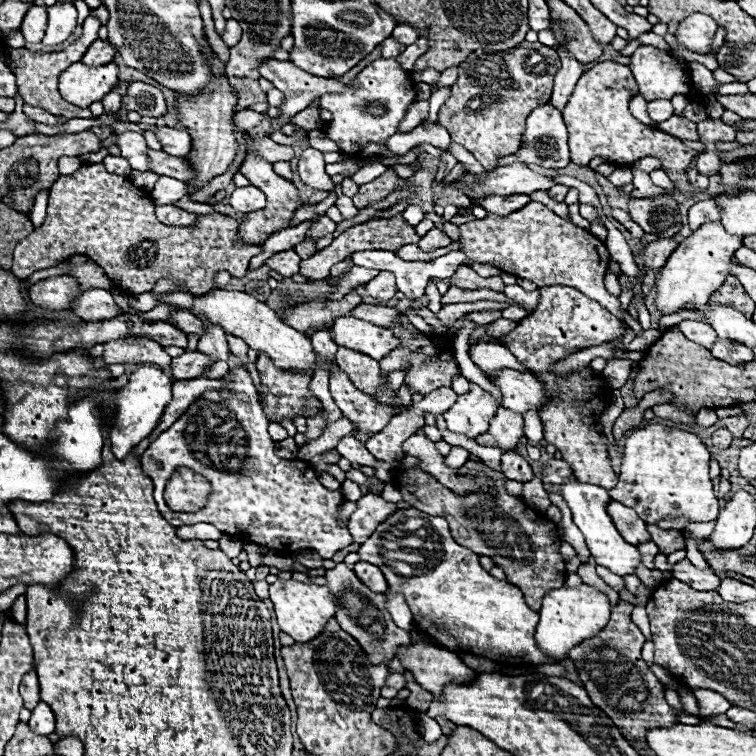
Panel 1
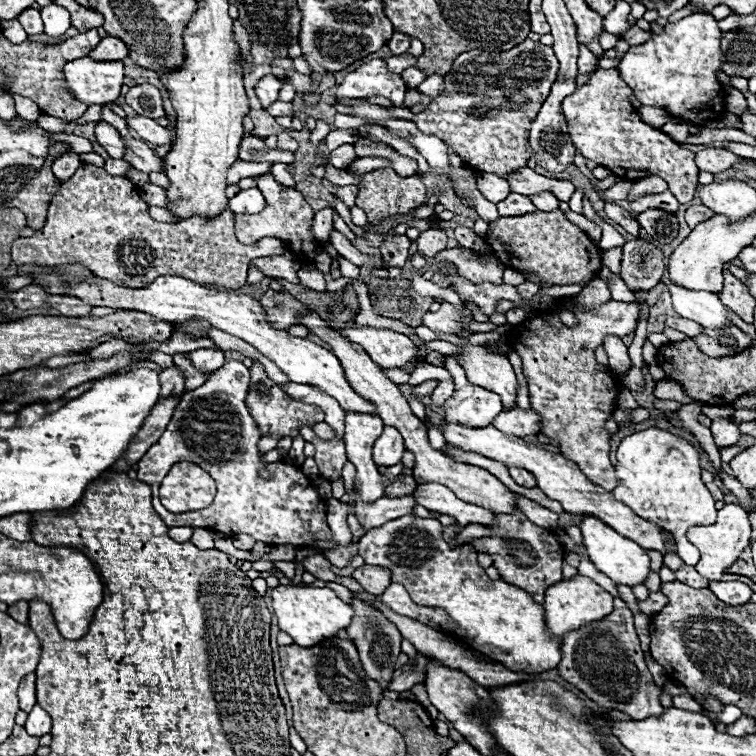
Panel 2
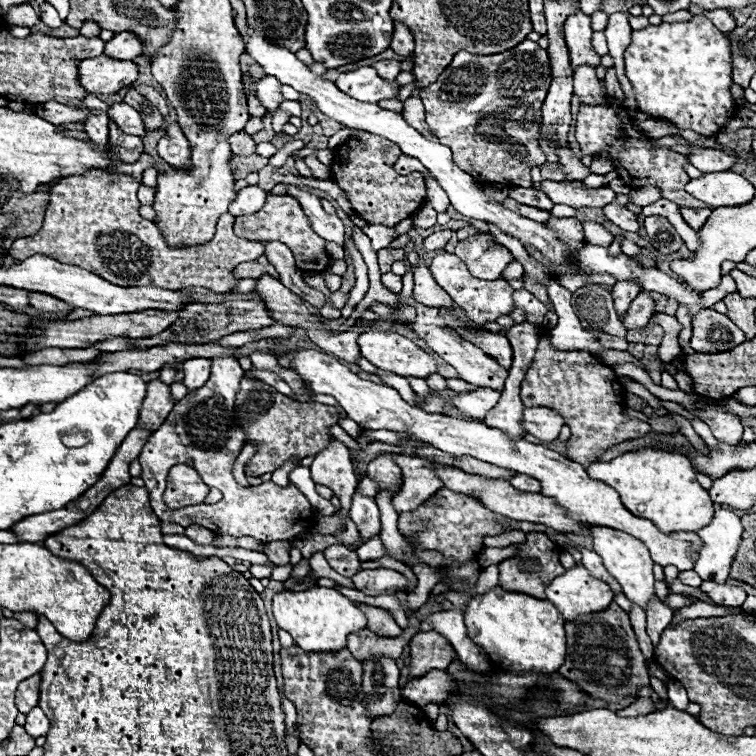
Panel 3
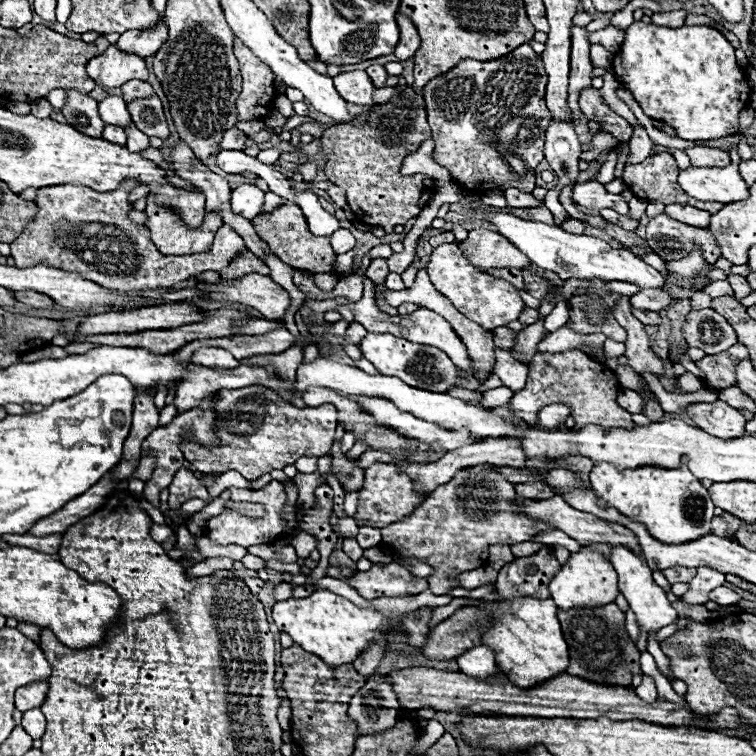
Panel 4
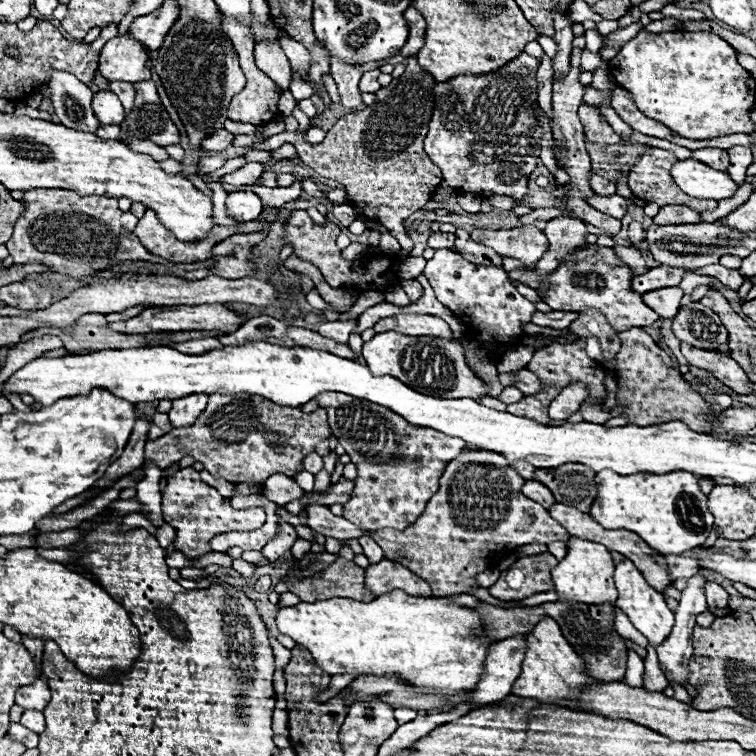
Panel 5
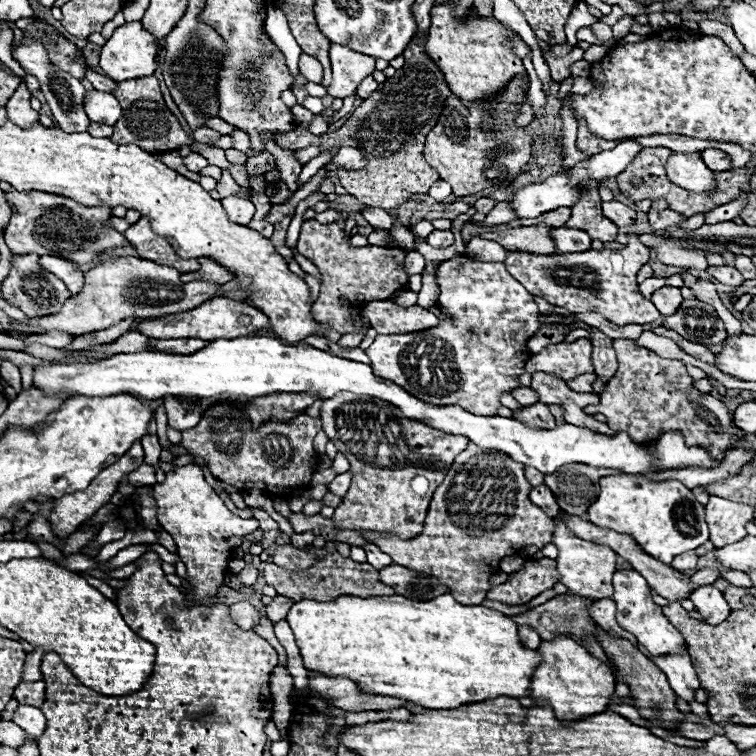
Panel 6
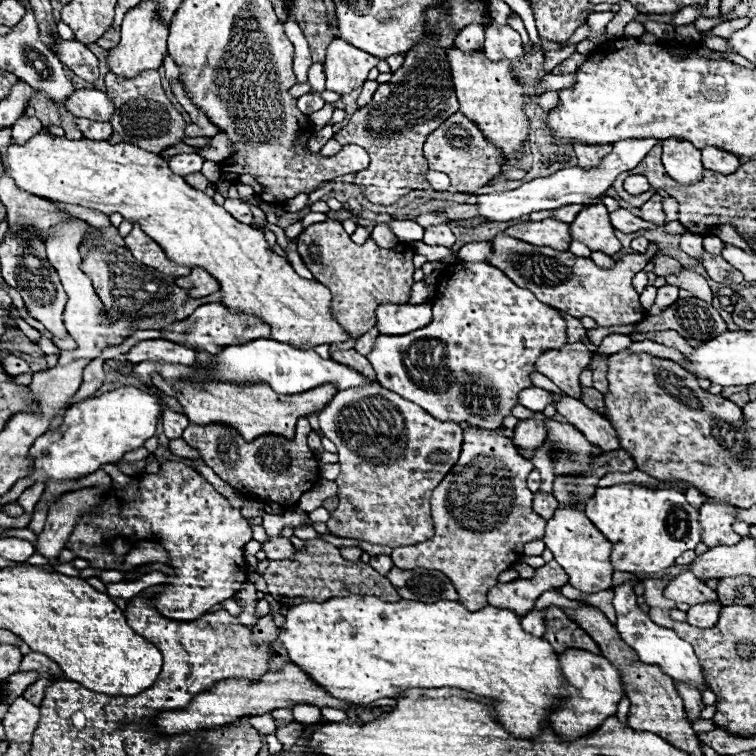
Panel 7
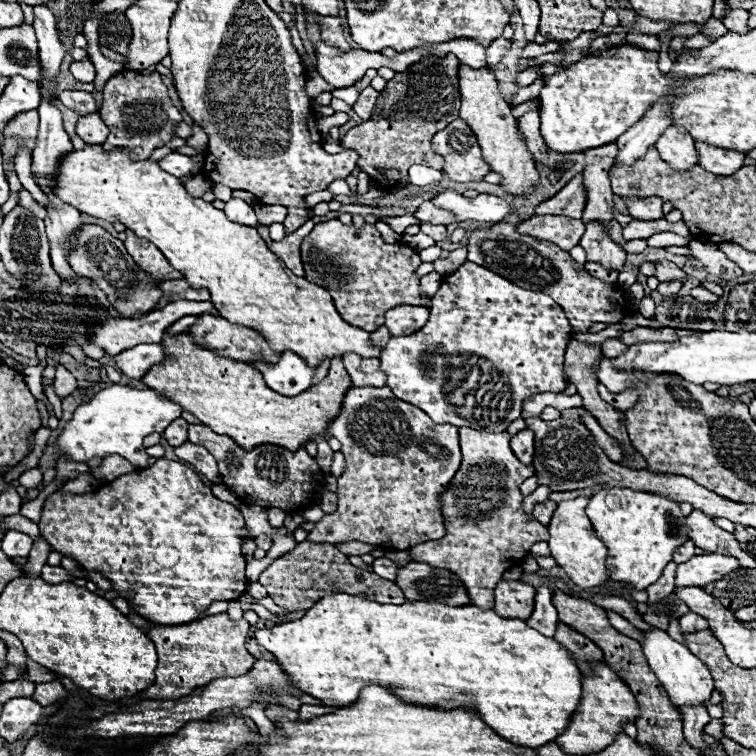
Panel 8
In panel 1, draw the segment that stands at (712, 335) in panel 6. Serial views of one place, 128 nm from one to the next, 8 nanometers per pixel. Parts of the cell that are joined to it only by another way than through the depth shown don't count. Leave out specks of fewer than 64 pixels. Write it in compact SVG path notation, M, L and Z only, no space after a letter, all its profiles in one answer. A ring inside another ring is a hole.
M718 340L718 344L714 344L714 348L710 348L710 352L714 358L720 358L730 364L742 364L742 362L754 360L752 350L734 340Z

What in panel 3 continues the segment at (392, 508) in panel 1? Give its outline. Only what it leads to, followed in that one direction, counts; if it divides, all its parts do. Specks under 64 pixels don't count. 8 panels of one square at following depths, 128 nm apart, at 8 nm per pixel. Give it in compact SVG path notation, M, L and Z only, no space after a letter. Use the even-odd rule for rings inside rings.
M398 454L394 462L402 468L402 474L404 474L402 490L392 500L392 506L398 514L418 508L436 490L442 488L442 480L438 480L434 466L426 458L410 458L410 456Z

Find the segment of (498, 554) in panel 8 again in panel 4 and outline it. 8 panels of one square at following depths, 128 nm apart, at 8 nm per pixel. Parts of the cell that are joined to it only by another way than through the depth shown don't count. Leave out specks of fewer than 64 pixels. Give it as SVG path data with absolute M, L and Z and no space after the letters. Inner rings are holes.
M478 464L474 468L464 468L462 472L456 472L450 482L442 484L442 488L436 488L430 496L426 496L426 500L416 508L416 512L406 516L402 522L394 522L382 528L382 542L394 552L402 552L404 556L414 556L430 564L434 568L434 572L428 576L430 590L432 594L442 596L448 594L452 588L460 586L458 576L462 572L482 566L482 560L488 558L490 546L494 544L514 546L518 542L528 542L532 536L556 530L552 524L542 524L542 520L530 520L528 516L524 516L522 508L514 508L514 500L518 500L514 484L510 484L504 476L498 476L496 466ZM350 516L338 518L338 522L336 522L336 526L332 530L336 532L338 538L354 538L358 534L358 526Z

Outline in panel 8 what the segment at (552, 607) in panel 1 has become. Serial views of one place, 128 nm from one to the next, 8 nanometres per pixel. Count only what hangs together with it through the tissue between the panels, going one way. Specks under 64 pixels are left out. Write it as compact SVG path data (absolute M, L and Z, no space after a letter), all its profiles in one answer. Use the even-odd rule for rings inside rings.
M578 496L572 500L562 500L558 502L552 522L550 522L550 552L552 558L558 562L560 568L568 574L568 578L580 586L580 588L594 588L600 586L608 574L604 568L606 560L606 546L596 538L592 524L586 516L586 504L590 502L590 496Z

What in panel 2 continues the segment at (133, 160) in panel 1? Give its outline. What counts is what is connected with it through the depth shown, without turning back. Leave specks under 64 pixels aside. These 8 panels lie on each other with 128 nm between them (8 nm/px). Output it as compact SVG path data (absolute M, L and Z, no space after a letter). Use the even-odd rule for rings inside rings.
M100 120L98 126L96 126L96 140L98 140L100 146L104 146L108 150L108 154L112 158L122 158L124 156L124 142L122 142L118 130L114 130L104 120Z

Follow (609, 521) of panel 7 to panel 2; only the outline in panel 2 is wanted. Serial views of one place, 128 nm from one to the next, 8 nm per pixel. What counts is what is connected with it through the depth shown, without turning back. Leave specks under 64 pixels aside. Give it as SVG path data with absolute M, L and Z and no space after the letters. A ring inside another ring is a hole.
M648 428L624 438L616 452L616 460L614 472L618 486L612 490L614 498L628 504L644 520L672 532L677 555L685 564L695 566L700 553L688 541L686 530L694 524L714 524L716 520L714 498L700 480L698 450L684 438L678 438L666 430Z

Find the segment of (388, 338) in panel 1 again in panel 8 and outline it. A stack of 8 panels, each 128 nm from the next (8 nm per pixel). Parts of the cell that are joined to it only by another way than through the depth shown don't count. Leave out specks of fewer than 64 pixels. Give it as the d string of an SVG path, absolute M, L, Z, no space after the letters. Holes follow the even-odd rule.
M464 262L454 274L446 276L440 290L432 296L430 320L424 328L410 336L392 336L380 356L380 366L388 374L386 386L396 398L418 406L436 424L468 426L478 432L504 432L510 422L520 418L522 402L532 394L540 392L564 392L568 380L564 376L564 350L570 340L572 328L562 308L542 292L530 292L518 288L506 278L474 264ZM456 356L486 358L490 364L464 362L468 368L454 368ZM470 372L478 374L480 380L464 380Z

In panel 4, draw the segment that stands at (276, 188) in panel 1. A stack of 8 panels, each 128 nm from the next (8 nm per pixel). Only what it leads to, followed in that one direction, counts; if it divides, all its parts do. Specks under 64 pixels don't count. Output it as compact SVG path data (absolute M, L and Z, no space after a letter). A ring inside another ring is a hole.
M288 202L278 206L274 212L264 214L264 216L256 216L252 220L252 226L256 228L258 236L268 242L270 250L288 266L292 268L300 268L300 270L308 270L308 272L328 272L330 276L334 276L338 280L338 272L336 272L336 252L330 246L330 238L328 236L314 236L308 230L306 218L302 214L302 210Z

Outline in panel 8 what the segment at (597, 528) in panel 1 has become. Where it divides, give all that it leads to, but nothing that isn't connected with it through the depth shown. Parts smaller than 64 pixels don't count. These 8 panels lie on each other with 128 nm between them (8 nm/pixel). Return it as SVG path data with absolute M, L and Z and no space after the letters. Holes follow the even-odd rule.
M654 628L650 632L644 632L644 638L646 638L642 642L644 656L646 656L652 672L658 676L664 690L668 692L670 700L674 700L674 704L678 708L694 706L694 704L706 706L706 702L710 700L710 694L714 690L714 680L710 676L710 670L702 664L702 660L698 660L686 646L672 640L668 636L668 632L664 632L664 630Z

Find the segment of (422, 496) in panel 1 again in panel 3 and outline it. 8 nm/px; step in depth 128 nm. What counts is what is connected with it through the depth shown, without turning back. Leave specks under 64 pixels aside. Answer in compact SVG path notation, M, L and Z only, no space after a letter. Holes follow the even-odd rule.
M534 532L528 534L526 542L520 544L520 552L514 558L508 558L504 562L500 562L500 586L508 592L522 592L522 594L530 594L534 598L546 598L544 590L546 586L560 574L564 574L566 570L560 566L558 562L560 556L560 548L550 542L546 538L546 534L542 532Z

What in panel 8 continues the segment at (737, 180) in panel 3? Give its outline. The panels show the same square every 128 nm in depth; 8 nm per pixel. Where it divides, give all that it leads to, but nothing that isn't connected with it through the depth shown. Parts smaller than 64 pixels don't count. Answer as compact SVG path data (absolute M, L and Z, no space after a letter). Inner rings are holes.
M676 124L668 126L666 132L662 132L662 136L658 138L656 148L662 160L680 172L690 170L692 166L698 164L694 140L682 126L676 126Z

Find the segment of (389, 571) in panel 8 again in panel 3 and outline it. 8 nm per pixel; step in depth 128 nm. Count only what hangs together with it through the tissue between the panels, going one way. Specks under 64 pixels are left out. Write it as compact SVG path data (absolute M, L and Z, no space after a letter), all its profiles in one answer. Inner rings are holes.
M354 494L352 506L350 506L350 518L358 526L362 542L370 540L370 536L380 532L380 512L378 512L374 498L370 496Z

